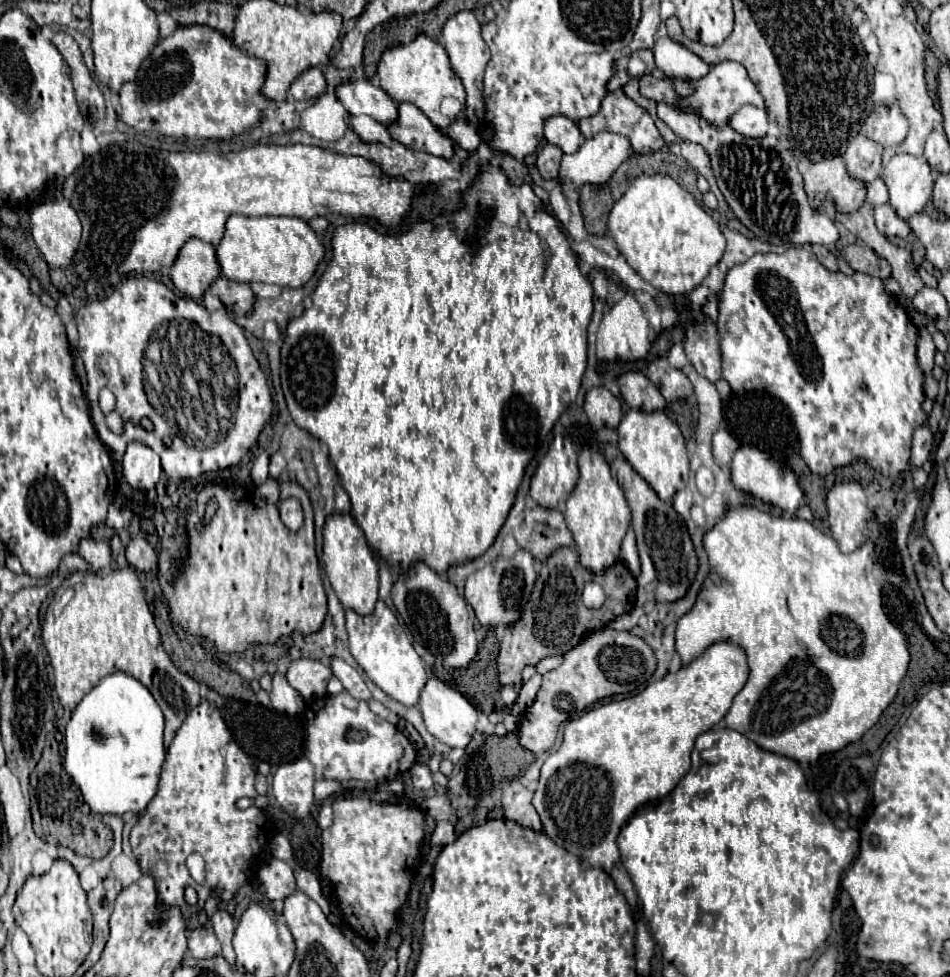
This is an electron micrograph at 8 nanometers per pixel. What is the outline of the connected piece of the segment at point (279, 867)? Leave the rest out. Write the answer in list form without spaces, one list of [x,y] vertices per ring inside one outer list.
[[[270,859],[266,865],[258,869],[256,877],[258,877],[256,879],[258,891],[270,901],[276,901],[276,899],[284,901],[296,891],[296,879],[294,879],[292,867],[282,859]]]

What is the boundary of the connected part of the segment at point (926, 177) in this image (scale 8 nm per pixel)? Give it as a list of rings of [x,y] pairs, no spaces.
[[[902,153],[894,155],[884,167],[882,179],[888,187],[890,207],[904,221],[916,213],[922,213],[924,205],[932,197],[934,175],[924,157]]]

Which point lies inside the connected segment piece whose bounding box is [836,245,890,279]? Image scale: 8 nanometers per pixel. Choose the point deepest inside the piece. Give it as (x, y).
(860, 258)

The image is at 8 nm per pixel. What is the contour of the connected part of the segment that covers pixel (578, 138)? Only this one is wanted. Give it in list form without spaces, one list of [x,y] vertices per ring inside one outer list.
[[[562,115],[550,117],[544,127],[544,137],[548,143],[560,147],[564,153],[574,153],[582,145],[582,135],[578,131],[578,125]]]

